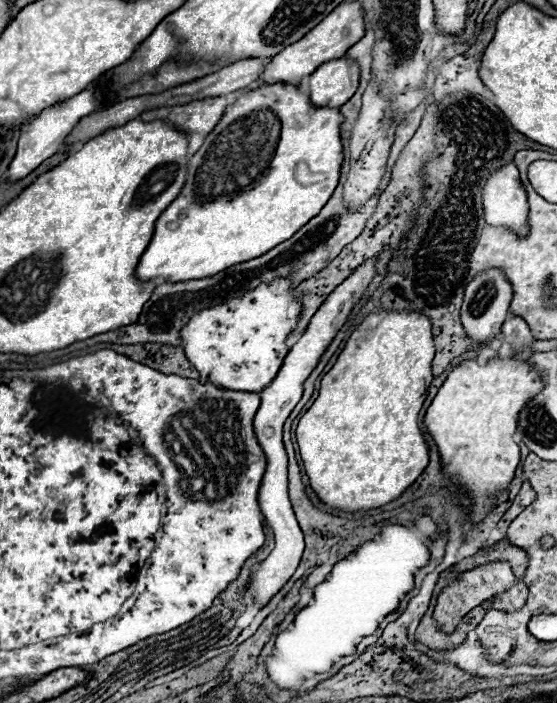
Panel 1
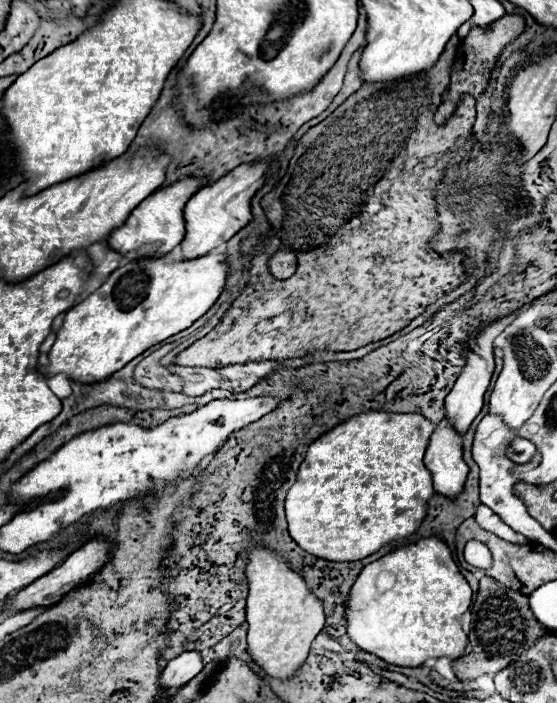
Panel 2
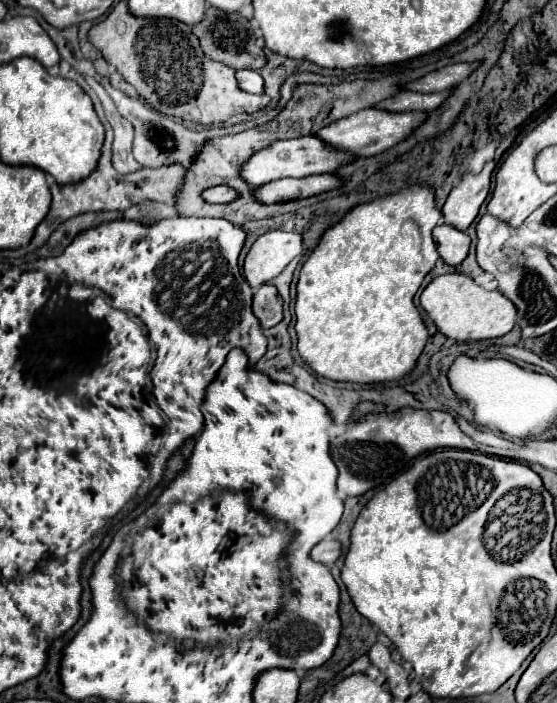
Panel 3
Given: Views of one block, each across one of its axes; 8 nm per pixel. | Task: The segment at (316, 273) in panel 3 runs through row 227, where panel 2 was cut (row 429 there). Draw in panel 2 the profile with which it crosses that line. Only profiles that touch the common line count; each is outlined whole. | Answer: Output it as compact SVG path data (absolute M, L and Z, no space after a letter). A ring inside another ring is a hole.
M366 412L366 414L358 414L352 416L350 420L346 420L344 424L336 426L334 430L328 430L324 436L320 436L306 452L304 462L300 464L298 470L298 478L292 484L292 488L288 490L286 496L286 518L288 518L288 530L292 532L294 542L306 550L308 554L328 560L328 562L354 562L354 560L362 560L374 552L378 552L384 544L388 542L396 542L396 540L404 540L410 538L418 532L422 520L426 518L428 512L428 500L434 496L432 490L432 476L428 472L428 468L424 466L424 452L430 444L430 436L434 432L434 424L424 420L418 414L394 414L394 412Z

